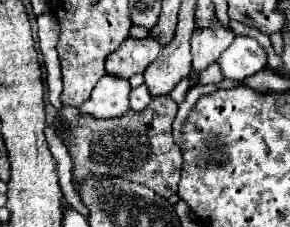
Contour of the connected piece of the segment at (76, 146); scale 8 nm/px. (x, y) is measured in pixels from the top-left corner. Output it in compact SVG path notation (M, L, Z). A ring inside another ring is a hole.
M153 97L143 111L127 111L121 117L95 119L81 113L77 107L63 107L55 117L55 133L67 145L73 161L73 185L79 193L81 183L89 175L117 175L153 189L161 197L177 193L181 179L181 149L173 141L171 125L179 105L169 97ZM61 125L67 125L65 129Z

